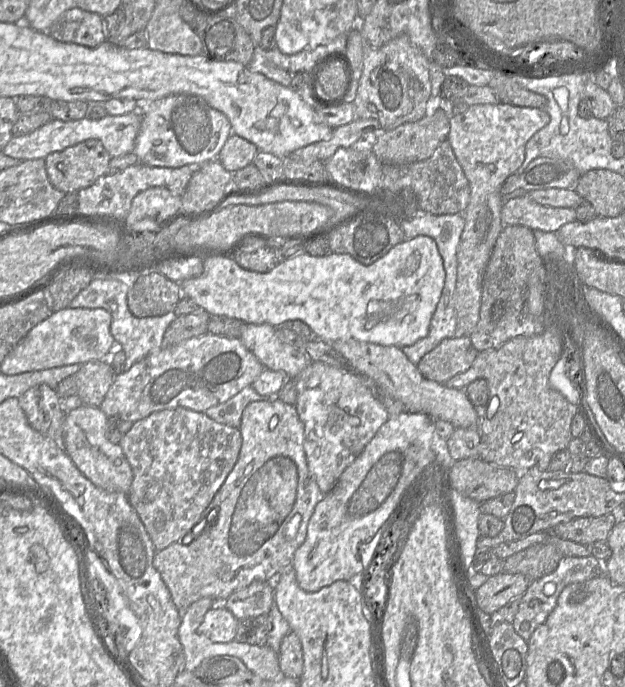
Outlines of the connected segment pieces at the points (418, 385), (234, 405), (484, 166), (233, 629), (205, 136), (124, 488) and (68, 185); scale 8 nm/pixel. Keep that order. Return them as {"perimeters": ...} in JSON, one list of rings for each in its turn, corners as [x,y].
{"perimeters":[[[[355,339],[336,340],[331,346],[347,359],[353,371],[372,380],[387,395],[402,402],[407,411],[425,413],[433,419],[448,421],[455,428],[477,427],[478,429],[478,412],[466,391],[425,378],[401,348]]],[[[247,386],[226,402],[210,407],[204,413],[216,422],[239,429],[245,407],[253,401],[267,398],[273,397],[264,397]]],[[[505,103],[471,105],[465,112],[450,117],[447,139],[471,187],[470,202],[464,212],[465,226],[457,248],[457,337],[469,336],[479,321],[485,268],[503,228],[501,187],[522,166],[528,140],[549,121],[545,109]]],[[[215,601],[214,606],[208,610],[197,633],[214,643],[228,643],[235,640],[239,620],[225,607],[225,601]]],[[[173,94],[156,100],[136,101],[142,122],[132,153],[142,164],[167,168],[205,164],[218,157],[225,142],[233,134],[226,115],[199,96]]],[[[82,406],[66,412],[63,426],[63,449],[70,457],[76,468],[86,476],[94,485],[107,491],[121,492],[125,495],[130,490],[133,473],[119,444],[109,441],[106,436],[108,418],[99,407]]],[[[88,139],[49,154],[45,167],[51,184],[64,194],[76,194],[110,173],[111,155],[98,139]]]]}

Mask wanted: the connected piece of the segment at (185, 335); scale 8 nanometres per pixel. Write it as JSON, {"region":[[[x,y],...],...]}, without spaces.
{"region":[[[202,308],[192,314],[177,317],[165,331],[161,348],[172,348],[193,337],[208,333],[209,320],[210,314]]]}

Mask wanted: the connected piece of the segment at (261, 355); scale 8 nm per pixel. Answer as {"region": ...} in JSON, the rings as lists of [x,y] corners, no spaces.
{"region":[[[245,324],[239,337],[267,368],[295,379],[312,361],[301,350],[281,341],[277,328],[264,324]]]}

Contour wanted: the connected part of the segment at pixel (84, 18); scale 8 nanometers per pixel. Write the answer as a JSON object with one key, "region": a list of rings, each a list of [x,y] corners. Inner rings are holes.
{"region":[[[72,7],[46,31],[58,41],[96,47],[107,40],[99,14]]]}

